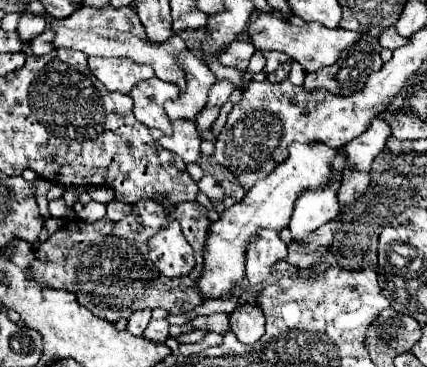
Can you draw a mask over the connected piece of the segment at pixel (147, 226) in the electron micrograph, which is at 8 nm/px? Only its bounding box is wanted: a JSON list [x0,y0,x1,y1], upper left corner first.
[31,199,209,321]

